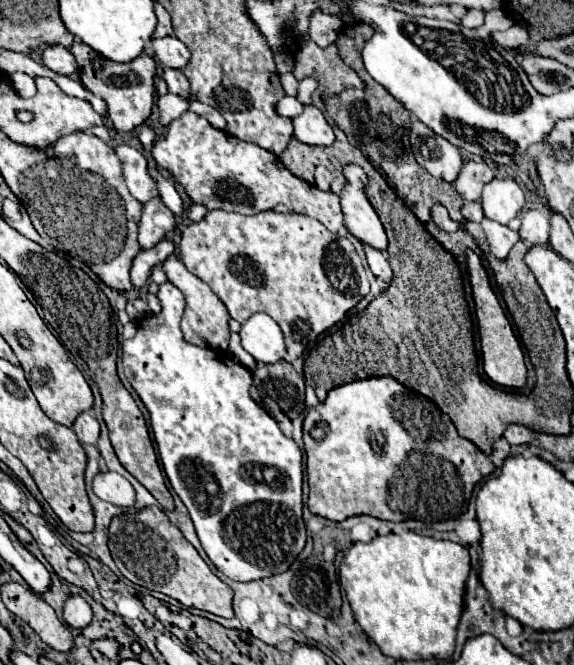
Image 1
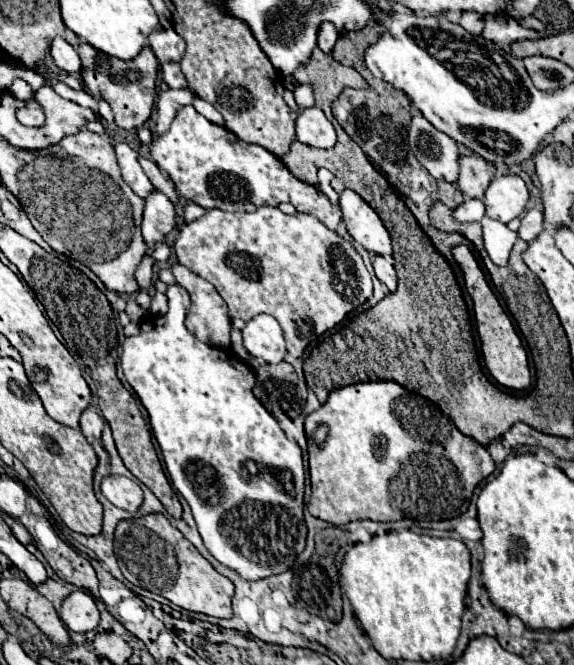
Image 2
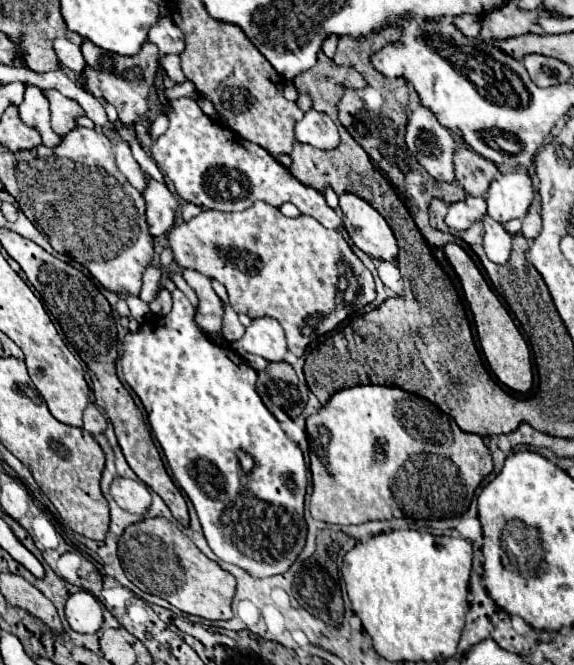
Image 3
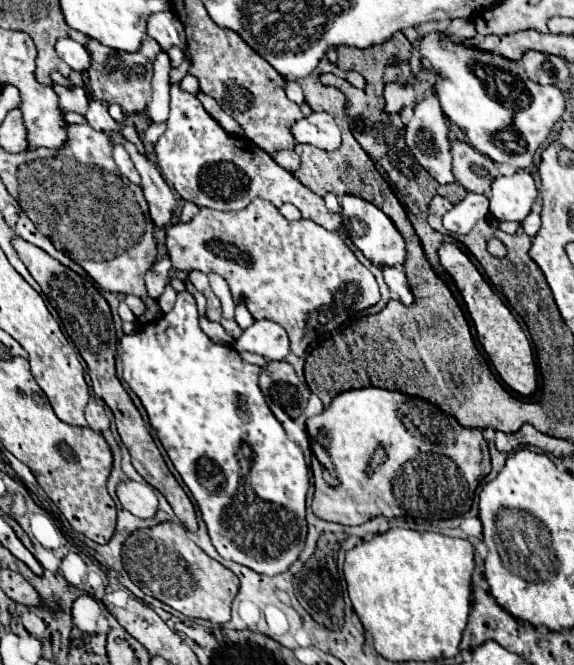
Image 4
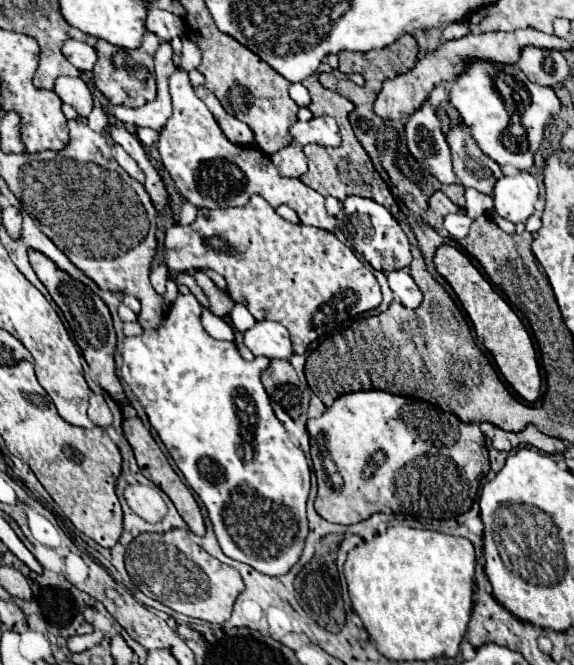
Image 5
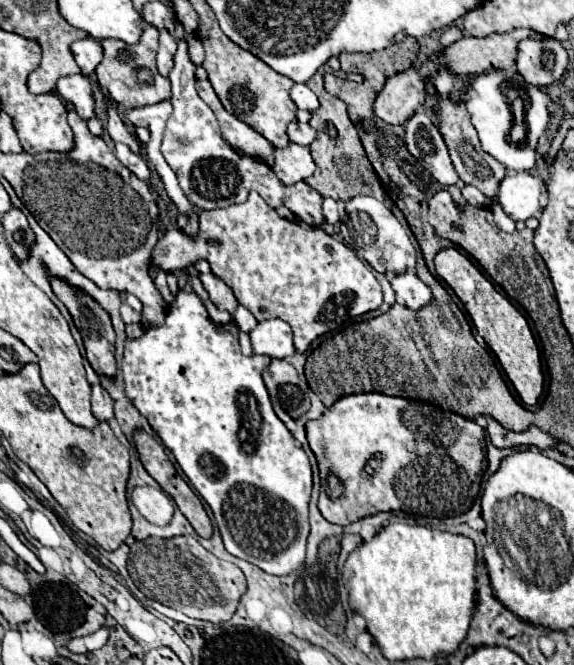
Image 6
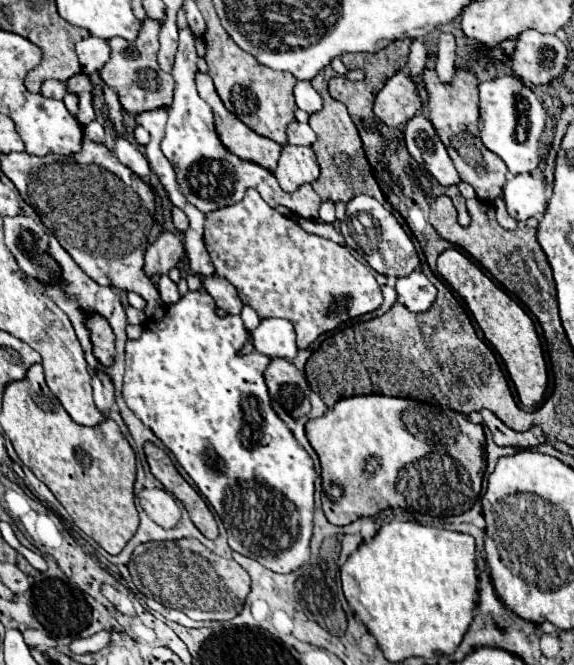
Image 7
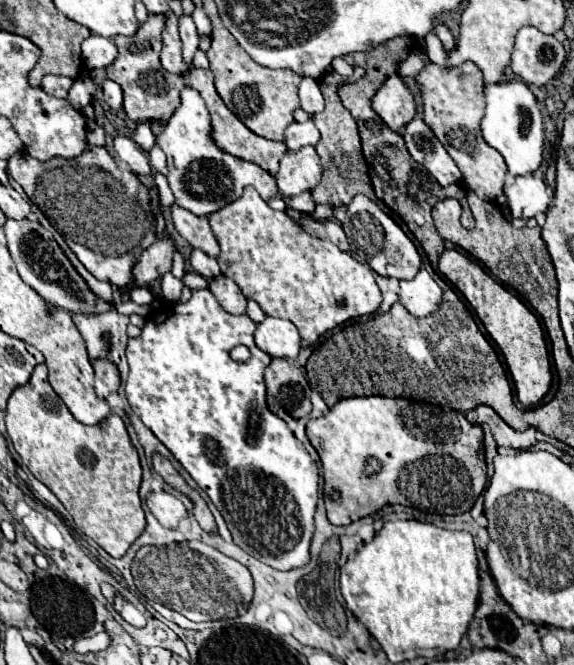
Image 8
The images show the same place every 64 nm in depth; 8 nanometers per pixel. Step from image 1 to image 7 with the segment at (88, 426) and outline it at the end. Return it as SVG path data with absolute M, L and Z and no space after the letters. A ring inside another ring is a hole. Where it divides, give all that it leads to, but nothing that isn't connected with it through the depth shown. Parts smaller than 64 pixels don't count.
M98 370L96 376L92 378L92 388L94 388L94 402L96 402L96 406L104 414L108 414L110 406L114 402L114 382L112 382L112 378L104 370Z

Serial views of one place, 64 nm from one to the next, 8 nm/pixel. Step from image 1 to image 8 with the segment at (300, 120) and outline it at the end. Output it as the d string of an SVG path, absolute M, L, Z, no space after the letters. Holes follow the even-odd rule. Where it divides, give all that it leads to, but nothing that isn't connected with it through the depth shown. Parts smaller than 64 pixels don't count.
M310 118L308 122L304 124L298 124L298 122L292 122L288 128L286 128L286 146L288 150L296 152L300 150L302 146L308 146L308 144L316 144L320 140L320 132L318 128L314 126L314 120Z

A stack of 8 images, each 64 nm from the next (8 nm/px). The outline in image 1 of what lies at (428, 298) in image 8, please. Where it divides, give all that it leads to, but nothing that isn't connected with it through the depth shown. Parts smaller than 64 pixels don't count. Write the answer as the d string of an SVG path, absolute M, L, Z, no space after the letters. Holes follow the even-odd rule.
M364 246L364 252L366 252L368 266L370 266L370 270L374 272L374 276L376 276L378 280L382 280L384 284L392 284L392 268L390 268L390 264L388 264L386 252L376 250L376 248L370 248L370 246Z

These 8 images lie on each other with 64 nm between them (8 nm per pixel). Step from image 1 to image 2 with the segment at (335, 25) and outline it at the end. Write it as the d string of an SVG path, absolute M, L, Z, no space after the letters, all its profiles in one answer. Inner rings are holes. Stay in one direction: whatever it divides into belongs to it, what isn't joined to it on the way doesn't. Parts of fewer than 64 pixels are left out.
M324 22L324 24L320 26L320 32L318 32L318 48L320 48L324 54L332 54L336 40L338 40L336 28L334 28L330 22Z

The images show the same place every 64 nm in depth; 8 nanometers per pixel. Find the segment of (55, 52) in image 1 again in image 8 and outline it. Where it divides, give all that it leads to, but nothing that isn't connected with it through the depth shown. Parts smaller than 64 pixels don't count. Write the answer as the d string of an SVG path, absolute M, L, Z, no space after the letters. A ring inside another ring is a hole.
M90 34L84 42L82 42L82 58L84 64L88 68L106 68L108 64L112 64L112 60L116 60L116 44L110 38L104 36L96 36Z

